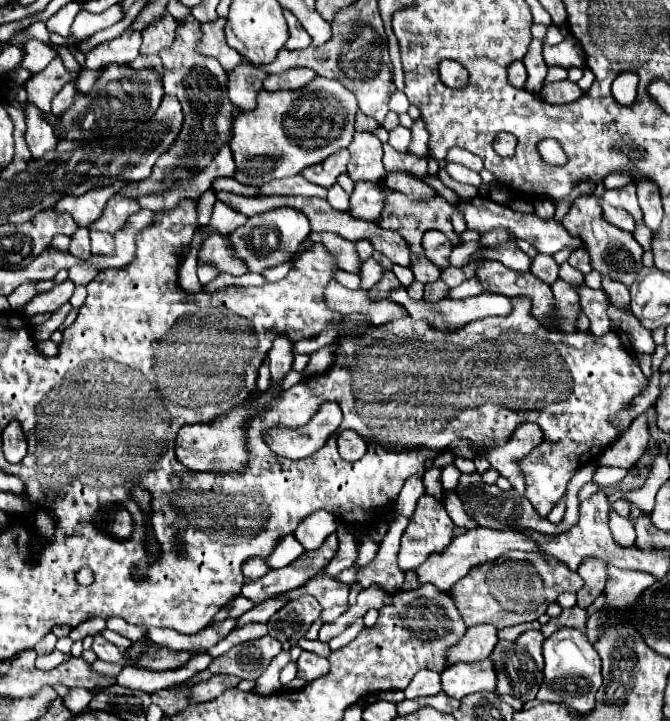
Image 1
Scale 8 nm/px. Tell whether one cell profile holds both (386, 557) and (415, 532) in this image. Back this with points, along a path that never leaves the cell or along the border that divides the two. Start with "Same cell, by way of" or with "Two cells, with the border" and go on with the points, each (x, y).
Two cells, with the border (405, 572), (397, 564), (397, 554), (399, 553), (401, 538), (408, 526), (409, 519)

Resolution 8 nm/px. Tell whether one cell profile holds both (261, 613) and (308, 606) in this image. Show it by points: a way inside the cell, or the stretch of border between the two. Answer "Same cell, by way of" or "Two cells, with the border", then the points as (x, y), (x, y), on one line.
Two cells, with the border (267, 624), (270, 620), (270, 617), (272, 617), (272, 615), (274, 615), (274, 613), (276, 613), (278, 609), (281, 609), (285, 605), (285, 601)

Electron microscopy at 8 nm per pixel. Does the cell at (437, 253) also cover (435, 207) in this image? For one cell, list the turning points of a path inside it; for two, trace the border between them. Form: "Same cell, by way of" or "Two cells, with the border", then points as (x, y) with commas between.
Two cells, with the border (425, 256), (422, 237), (429, 230), (441, 231), (445, 236), (448, 236), (452, 245), (455, 246)

